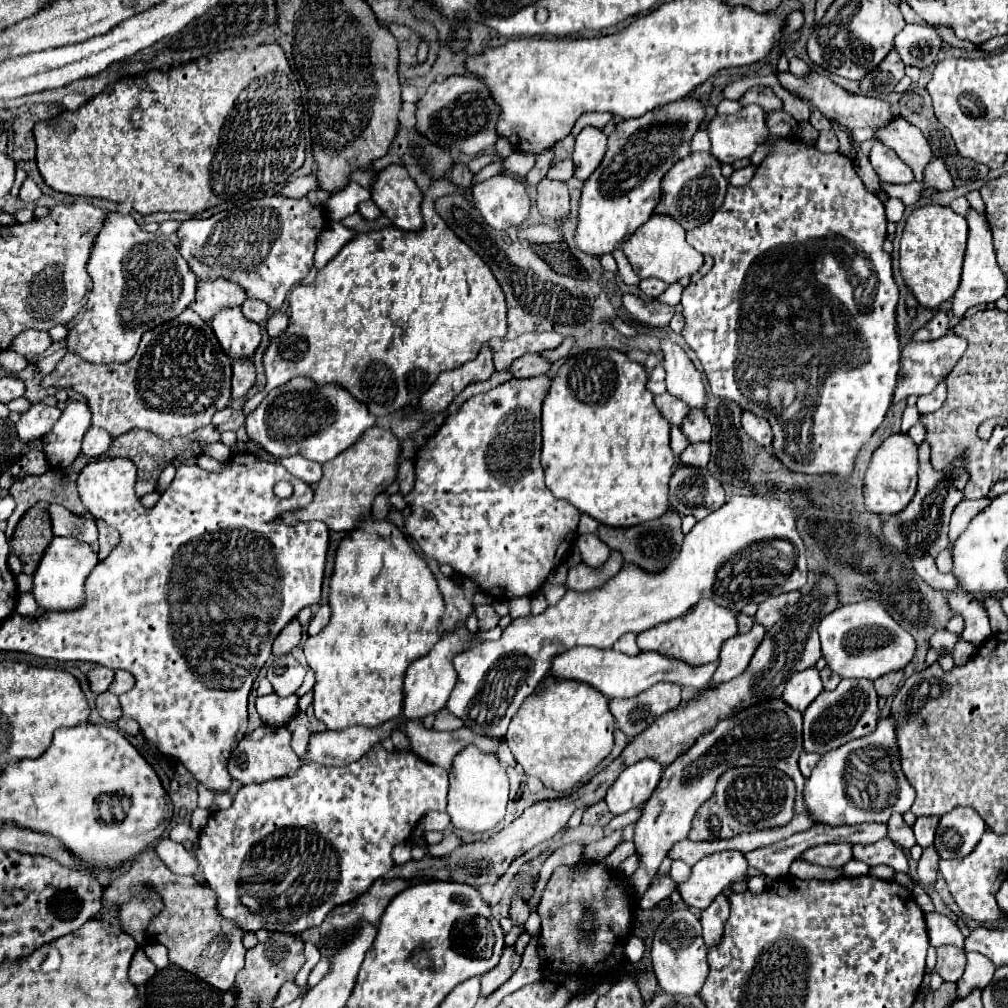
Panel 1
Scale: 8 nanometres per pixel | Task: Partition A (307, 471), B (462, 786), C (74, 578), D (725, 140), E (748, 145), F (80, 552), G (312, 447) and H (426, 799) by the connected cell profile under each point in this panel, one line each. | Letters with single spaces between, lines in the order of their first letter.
A
B
C F
D E
G
H

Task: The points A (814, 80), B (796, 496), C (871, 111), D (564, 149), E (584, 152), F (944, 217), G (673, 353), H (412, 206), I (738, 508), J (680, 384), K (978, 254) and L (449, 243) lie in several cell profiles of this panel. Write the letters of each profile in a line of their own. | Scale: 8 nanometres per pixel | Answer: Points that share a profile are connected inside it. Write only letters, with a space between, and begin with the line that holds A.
A C
B I
D
E
F
G J
H
K
L

